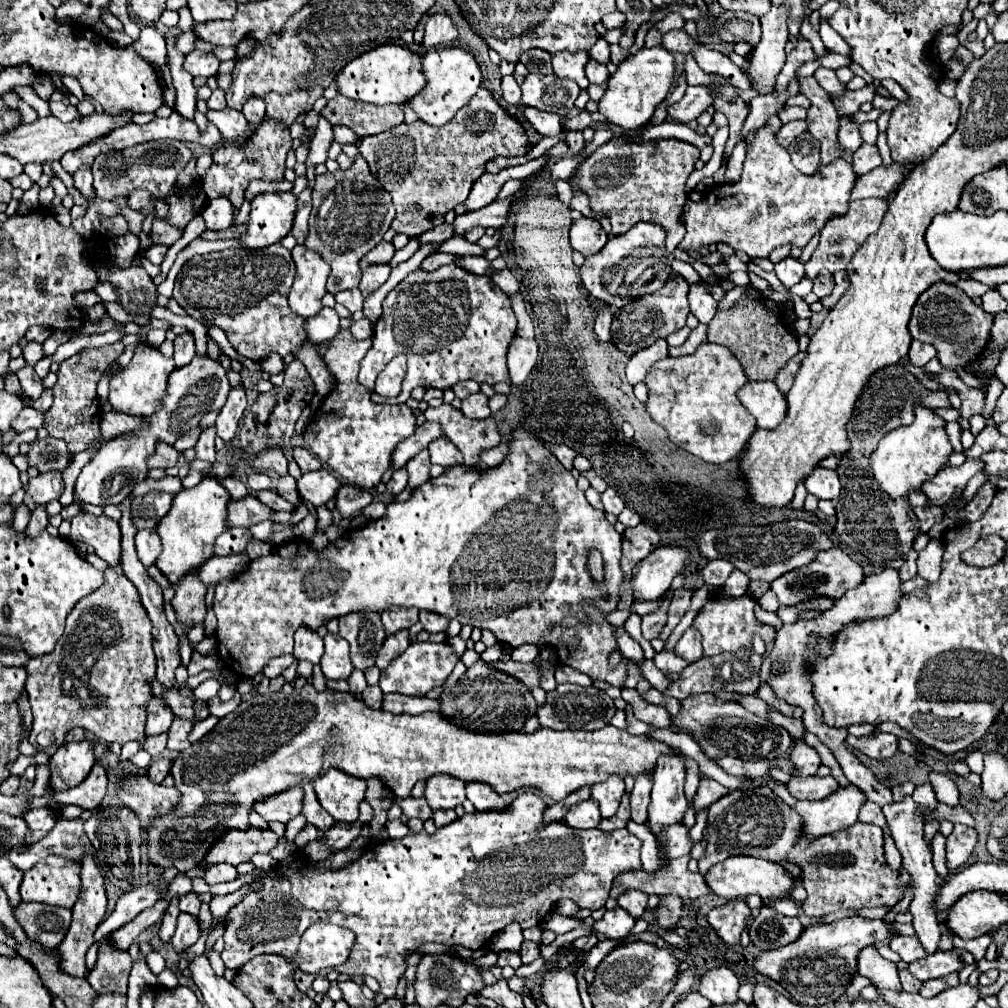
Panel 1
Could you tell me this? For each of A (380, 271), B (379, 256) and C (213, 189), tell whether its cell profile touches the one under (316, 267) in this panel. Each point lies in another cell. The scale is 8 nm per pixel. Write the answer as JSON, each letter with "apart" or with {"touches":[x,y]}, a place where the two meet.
{"A":"apart","B":"apart","C":"apart"}

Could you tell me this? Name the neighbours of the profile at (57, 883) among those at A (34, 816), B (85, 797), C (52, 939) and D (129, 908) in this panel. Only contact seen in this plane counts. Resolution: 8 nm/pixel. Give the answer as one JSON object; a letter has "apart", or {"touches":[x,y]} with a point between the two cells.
{"A":"apart","B":"apart","C":{"touches":[47,904]},"D":"apart"}

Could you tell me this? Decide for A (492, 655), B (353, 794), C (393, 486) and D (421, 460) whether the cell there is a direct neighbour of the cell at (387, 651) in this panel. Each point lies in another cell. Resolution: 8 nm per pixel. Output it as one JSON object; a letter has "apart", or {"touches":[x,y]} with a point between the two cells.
{"A":"apart","B":"apart","C":"apart","D":"apart"}

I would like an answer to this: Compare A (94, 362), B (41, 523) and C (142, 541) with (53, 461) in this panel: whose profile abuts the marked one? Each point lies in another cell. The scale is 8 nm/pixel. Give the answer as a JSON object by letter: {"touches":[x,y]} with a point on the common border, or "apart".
{"A":{"touches":[63,440]},"B":"apart","C":"apart"}

